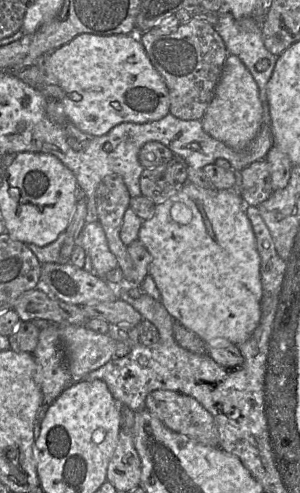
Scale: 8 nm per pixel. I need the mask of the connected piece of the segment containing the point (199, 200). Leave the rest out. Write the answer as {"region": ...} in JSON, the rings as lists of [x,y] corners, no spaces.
{"region":[[[193,183],[180,186],[155,207],[151,218],[143,221],[138,233],[151,255],[149,274],[161,293],[161,303],[170,315],[203,341],[227,339],[240,344],[250,338],[261,317],[261,258],[245,203],[238,188],[204,189]]]}

